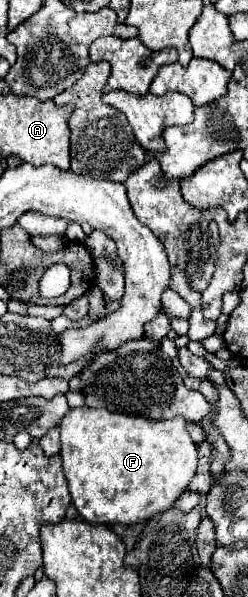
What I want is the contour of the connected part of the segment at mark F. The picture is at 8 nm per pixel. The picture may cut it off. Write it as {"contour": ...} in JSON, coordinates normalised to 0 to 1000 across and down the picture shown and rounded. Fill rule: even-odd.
{"contour":[[[335,680],[278,687],[238,717],[254,791],[278,811],[286,841],[310,851],[319,864],[359,878],[585,878],[625,861],[681,854],[786,797],[794,744],[754,724],[754,707],[722,697],[706,704],[649,707]]]}

